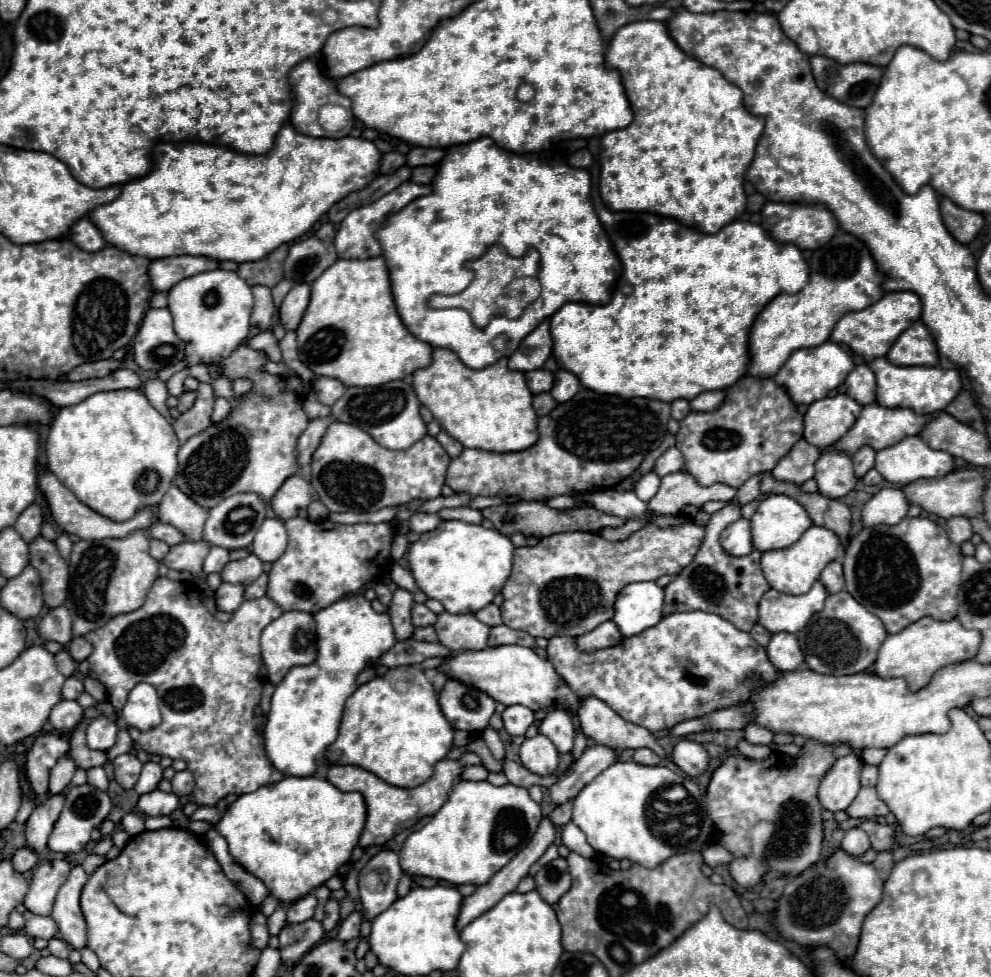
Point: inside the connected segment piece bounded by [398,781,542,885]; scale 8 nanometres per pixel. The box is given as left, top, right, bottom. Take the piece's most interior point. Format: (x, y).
(455, 845)

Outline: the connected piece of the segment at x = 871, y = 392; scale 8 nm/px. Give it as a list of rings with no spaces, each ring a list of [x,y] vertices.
[[[860,363],[856,365],[846,381],[844,381],[844,387],[846,387],[846,393],[848,397],[854,397],[854,401],[858,401],[860,405],[868,405],[874,401],[874,395],[876,395],[876,379],[874,379],[874,371]]]

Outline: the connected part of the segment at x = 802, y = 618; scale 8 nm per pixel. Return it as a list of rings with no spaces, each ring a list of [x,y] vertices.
[[[816,581],[814,587],[804,595],[784,595],[776,589],[764,593],[758,607],[758,623],[770,633],[796,633],[806,627],[810,617],[818,613],[828,597],[822,581]]]

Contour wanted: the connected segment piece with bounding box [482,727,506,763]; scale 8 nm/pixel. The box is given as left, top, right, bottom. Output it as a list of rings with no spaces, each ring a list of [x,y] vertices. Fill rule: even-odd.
[[[486,727],[486,729],[482,731],[482,739],[486,741],[486,745],[488,745],[488,749],[492,751],[494,759],[498,759],[500,763],[504,763],[506,753],[504,753],[504,745],[502,745],[502,741],[500,741],[498,733],[496,733],[492,727]]]

